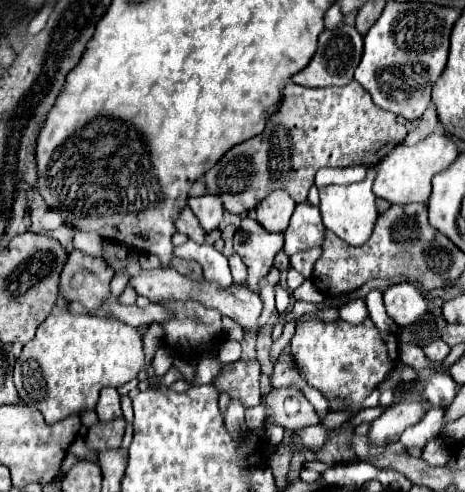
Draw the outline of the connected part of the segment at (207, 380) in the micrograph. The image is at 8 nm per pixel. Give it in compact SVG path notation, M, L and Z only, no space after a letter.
M217 356L203 357L199 359L196 365L196 385L212 384L217 377L217 373L221 371L221 363Z

